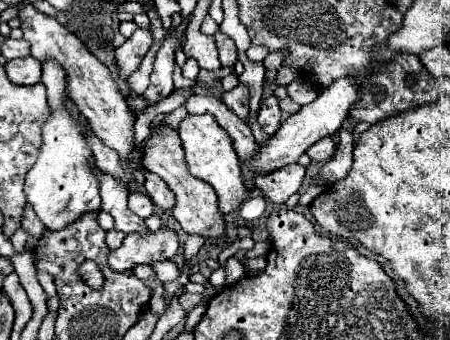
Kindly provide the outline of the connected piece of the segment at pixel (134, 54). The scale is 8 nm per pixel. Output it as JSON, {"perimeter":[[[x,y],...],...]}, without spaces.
{"perimeter":[[[147,26],[147,28],[137,28],[123,46],[115,48],[115,62],[121,70],[121,78],[127,78],[131,72],[137,70],[151,44],[153,44],[153,32],[151,26]]]}

